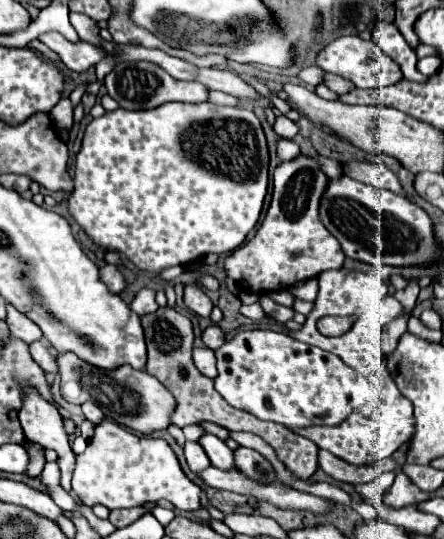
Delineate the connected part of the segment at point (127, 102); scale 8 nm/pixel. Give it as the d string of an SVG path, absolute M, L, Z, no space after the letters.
M120 61L114 69L106 75L104 85L108 95L120 103L122 109L140 111L140 109L154 109L170 101L184 101L184 103L204 103L208 101L208 89L196 81L178 81L168 75L162 67L148 61Z

